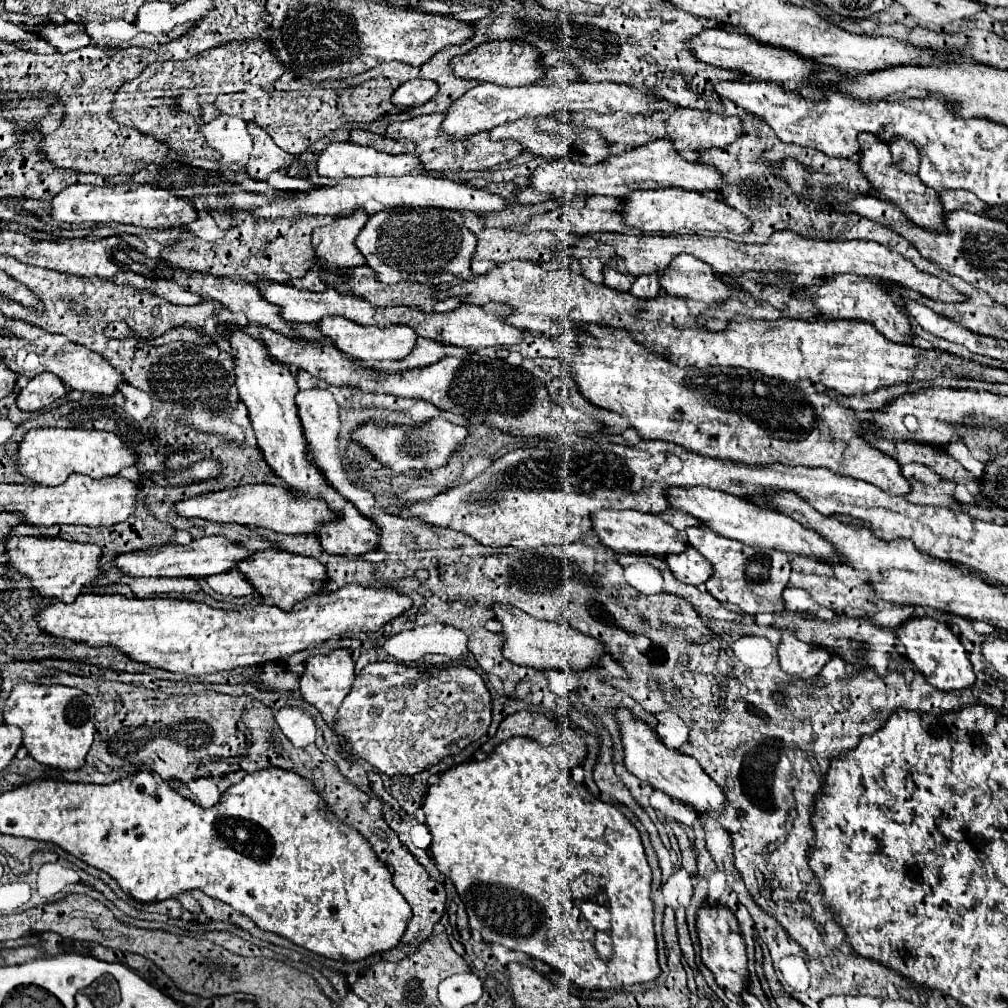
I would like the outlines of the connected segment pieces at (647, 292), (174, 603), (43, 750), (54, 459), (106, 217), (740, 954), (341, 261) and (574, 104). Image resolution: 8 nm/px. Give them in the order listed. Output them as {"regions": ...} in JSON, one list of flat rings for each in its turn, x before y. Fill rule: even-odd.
{"regions":[[[649,273,649,275,637,275,633,287,629,289,631,295,635,297,645,297,645,299,651,299,651,297,657,297,659,295,659,275,657,273]],[[345,585,331,593,307,597,295,603,291,611,283,611,275,605,269,607,265,603,225,611,185,599,129,599,125,595,81,593,69,605,55,601,51,607,39,611,37,619,39,627,49,635,85,641,93,647,117,645,119,651,133,661,197,677,203,673,231,671,235,667,287,659,295,651,343,637,347,631,377,631,407,607,411,607,407,595,399,595,387,587,377,589,361,585]],[[21,683,15,685,5,707,5,723,17,725,23,731,23,745,29,755,49,767,57,769,79,769,85,763,85,755,93,743,93,723,95,723,93,699,73,687,65,685,35,685]],[[31,429,15,453,17,469,39,485,61,485,71,473,89,475,93,479,117,475,121,467,135,463,131,453,115,433,109,431,85,431,85,429]],[[69,185,51,201,49,215,55,221,67,223,131,223,147,229,167,229,183,227,197,219,197,209,193,203,171,195,165,189,153,185,115,185,115,187,97,187,97,185]],[[723,905,705,907,697,915,697,931,699,931,699,941,701,941,701,961,715,975,715,981,723,989,729,989,739,995,747,991,751,987,749,969,747,969,747,951,745,951,745,941,741,937,735,915]],[[359,209,359,211,355,211,349,217,337,217,331,225,317,227,313,231,313,235,311,235,311,243,313,243,313,249,315,249,315,257,317,259,323,259,323,263,327,263,327,267,331,267,331,271,351,271,351,267,365,265,363,255,355,247,355,239,361,233,361,229,365,227,367,219,369,217]],[[561,81,553,85,525,85,525,87,501,87,493,83,479,83,469,89,465,95,455,99,451,107,445,111,445,119,441,129,455,137,465,139,479,131,489,131,497,125,515,121,527,115,551,115,561,111,597,111,597,113,653,113,647,103,657,101,653,95,643,95,627,85,617,83,585,83,585,81]]]}

